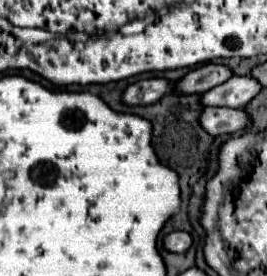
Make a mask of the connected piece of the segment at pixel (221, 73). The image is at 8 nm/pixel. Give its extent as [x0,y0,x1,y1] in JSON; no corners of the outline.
[173,63,233,93]

